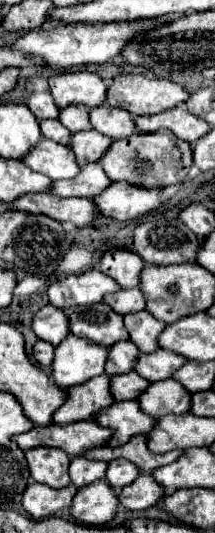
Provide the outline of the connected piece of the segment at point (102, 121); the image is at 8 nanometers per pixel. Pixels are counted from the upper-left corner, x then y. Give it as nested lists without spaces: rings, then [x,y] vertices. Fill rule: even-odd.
[[[100,105],[100,107],[92,109],[90,121],[98,133],[102,133],[114,141],[136,133],[136,125],[134,125],[134,119],[130,117],[130,113],[126,113],[122,109],[110,109],[110,105]]]

